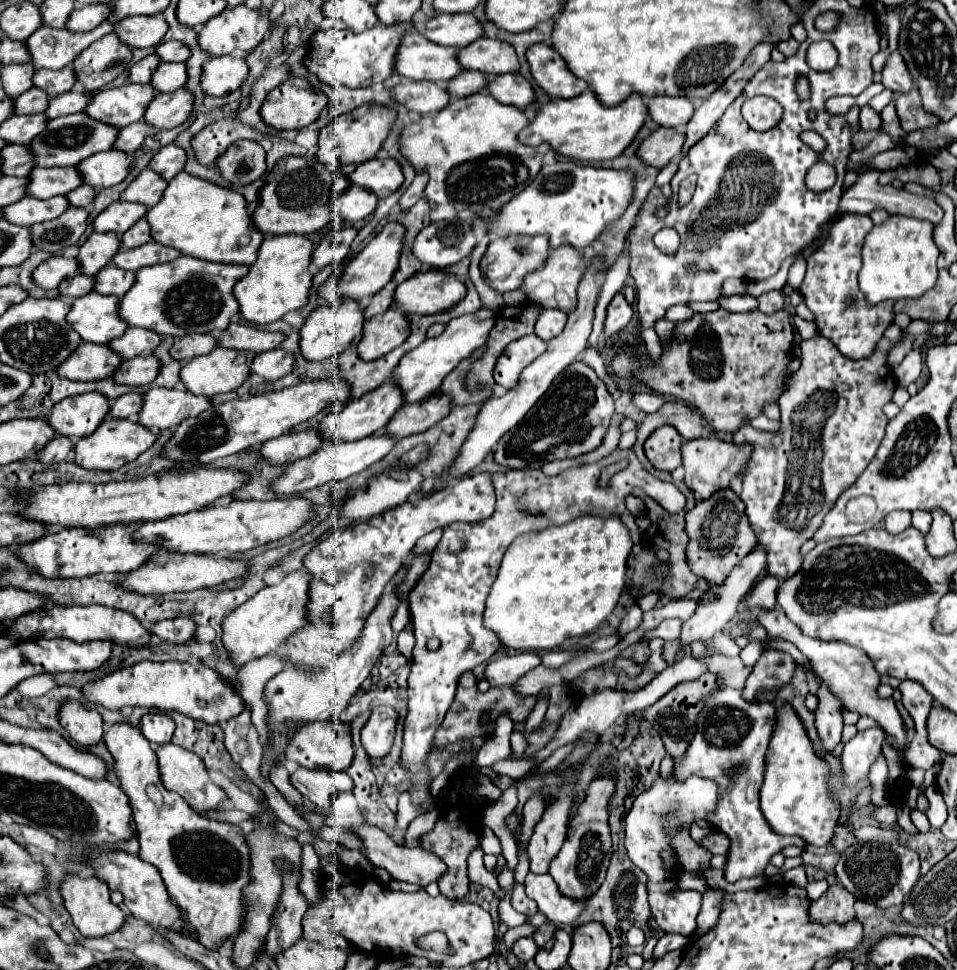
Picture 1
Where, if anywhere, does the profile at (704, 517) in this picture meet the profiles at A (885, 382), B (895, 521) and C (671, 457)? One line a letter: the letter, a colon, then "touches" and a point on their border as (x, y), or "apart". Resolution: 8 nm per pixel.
A: touches (748, 519)
B: apart
C: apart

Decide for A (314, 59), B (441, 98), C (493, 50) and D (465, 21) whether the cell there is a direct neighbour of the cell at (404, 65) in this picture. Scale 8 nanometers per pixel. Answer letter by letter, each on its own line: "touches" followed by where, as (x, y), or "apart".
A: touches (397, 49)
B: touches (424, 79)
C: touches (458, 61)
D: touches (432, 41)

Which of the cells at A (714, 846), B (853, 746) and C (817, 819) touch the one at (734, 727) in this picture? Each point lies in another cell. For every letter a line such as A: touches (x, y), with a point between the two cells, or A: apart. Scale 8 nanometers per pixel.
A: touches (727, 837)
B: apart
C: touches (761, 786)

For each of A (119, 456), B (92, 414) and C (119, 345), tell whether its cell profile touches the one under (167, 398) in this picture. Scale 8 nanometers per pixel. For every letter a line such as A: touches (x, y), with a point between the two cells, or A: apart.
A: touches (142, 425)
B: apart
C: apart

